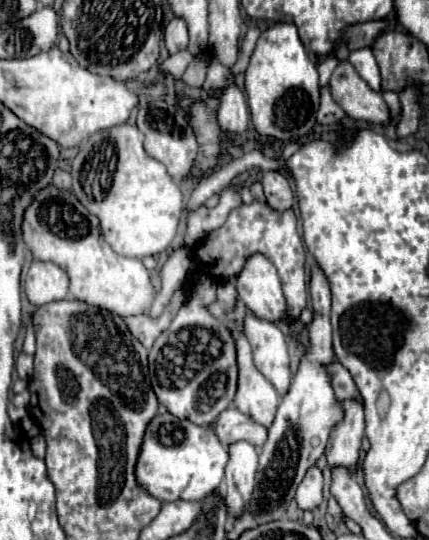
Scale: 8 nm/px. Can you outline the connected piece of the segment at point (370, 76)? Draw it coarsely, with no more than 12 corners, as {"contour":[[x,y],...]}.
{"contour":[[369,47],[351,51],[349,63],[373,89],[379,87],[379,67]]}

